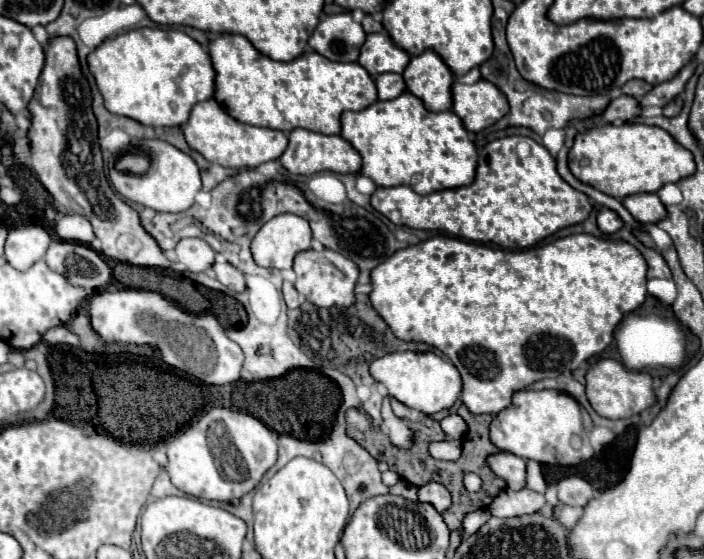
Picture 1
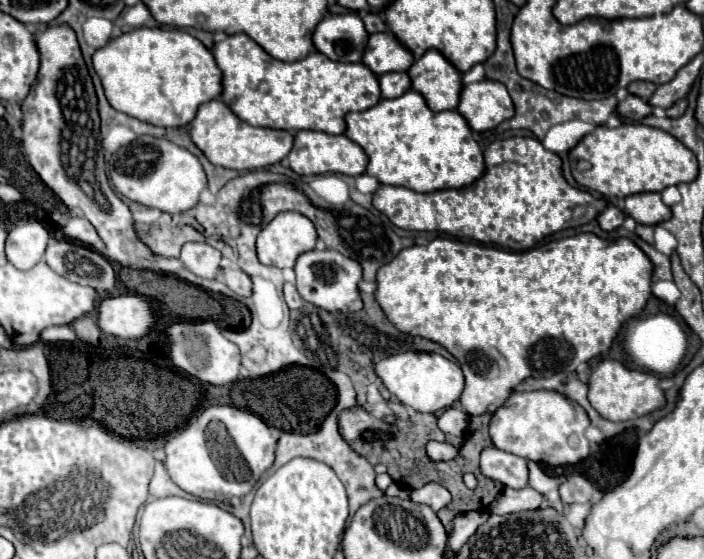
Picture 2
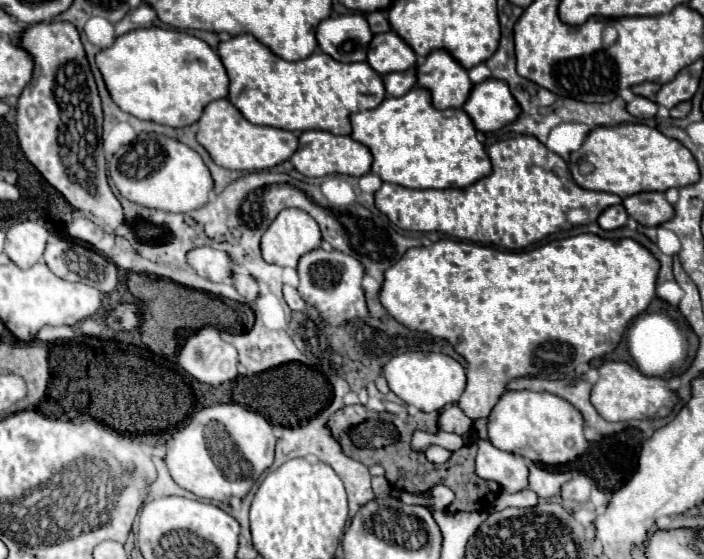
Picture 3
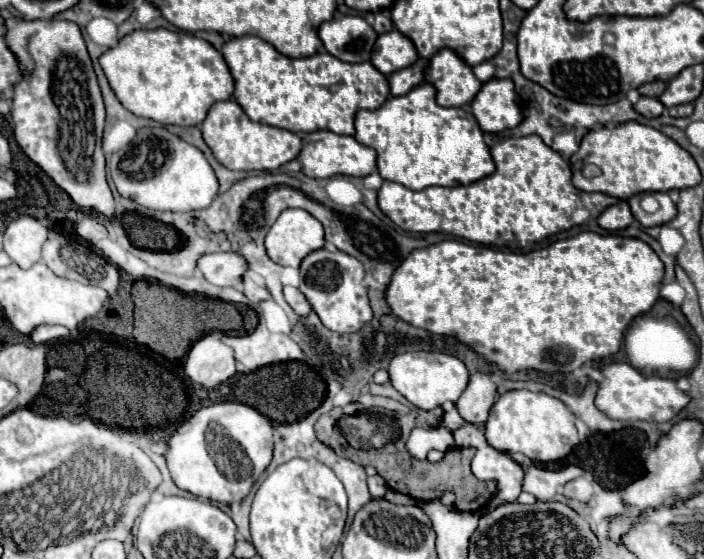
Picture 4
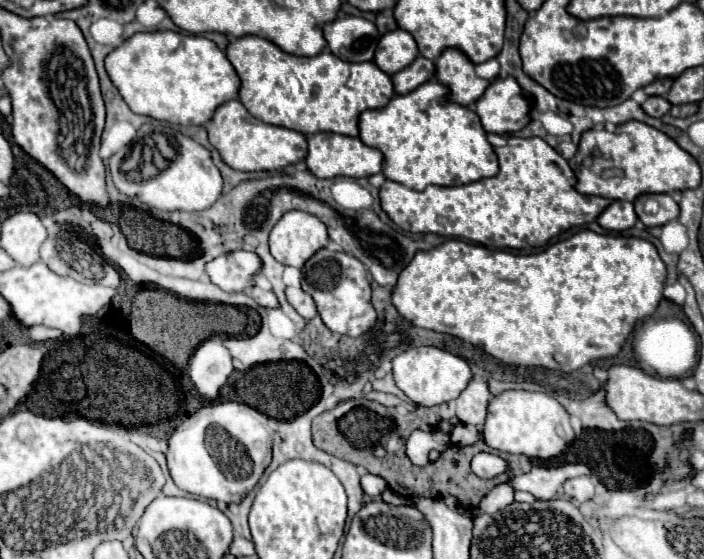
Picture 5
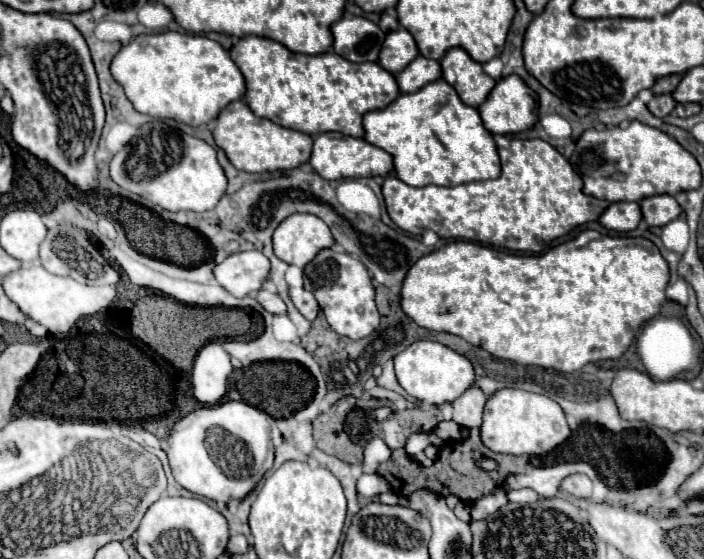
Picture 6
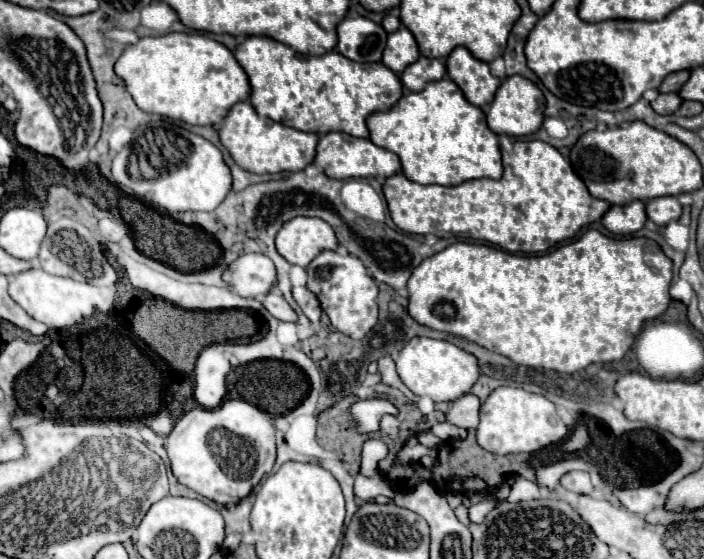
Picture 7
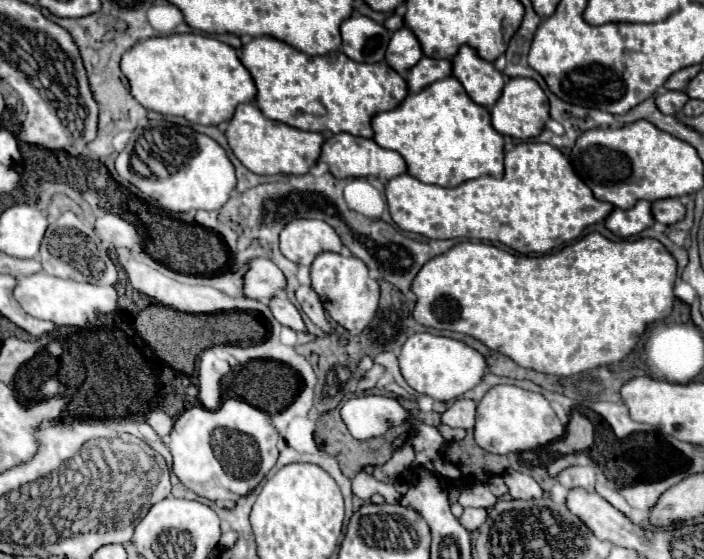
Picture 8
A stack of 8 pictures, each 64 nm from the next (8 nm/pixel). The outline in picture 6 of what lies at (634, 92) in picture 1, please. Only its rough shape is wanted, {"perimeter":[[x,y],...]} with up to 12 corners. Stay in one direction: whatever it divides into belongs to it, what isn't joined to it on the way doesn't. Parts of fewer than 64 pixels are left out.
{"perimeter":[[682,74],[660,78],[654,94],[672,94]]}

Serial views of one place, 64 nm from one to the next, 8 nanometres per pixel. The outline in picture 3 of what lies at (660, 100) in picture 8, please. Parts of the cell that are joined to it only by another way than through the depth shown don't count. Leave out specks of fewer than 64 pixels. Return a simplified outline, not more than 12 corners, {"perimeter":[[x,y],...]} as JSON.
{"perimeter":[[636,96],[628,112],[640,120],[654,118],[658,104]]}

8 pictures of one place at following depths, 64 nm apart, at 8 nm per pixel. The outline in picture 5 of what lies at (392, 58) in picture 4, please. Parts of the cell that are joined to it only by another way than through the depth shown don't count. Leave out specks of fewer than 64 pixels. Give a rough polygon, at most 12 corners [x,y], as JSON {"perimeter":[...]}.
{"perimeter":[[406,30],[382,36],[374,62],[386,74],[396,74],[418,50]]}

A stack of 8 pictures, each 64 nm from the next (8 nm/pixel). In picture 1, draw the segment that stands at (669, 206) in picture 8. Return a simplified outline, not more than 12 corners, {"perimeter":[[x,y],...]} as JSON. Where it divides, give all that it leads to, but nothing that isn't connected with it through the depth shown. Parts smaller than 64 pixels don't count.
{"perimeter":[[632,194],[622,204],[644,226],[666,216],[658,194]]}

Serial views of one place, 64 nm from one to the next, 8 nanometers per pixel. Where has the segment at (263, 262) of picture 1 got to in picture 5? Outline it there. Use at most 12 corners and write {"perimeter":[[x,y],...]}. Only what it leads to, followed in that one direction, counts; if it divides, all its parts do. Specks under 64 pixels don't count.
{"perimeter":[[286,212],[270,232],[272,256],[294,268],[330,238],[320,218]]}

